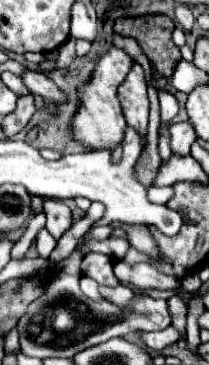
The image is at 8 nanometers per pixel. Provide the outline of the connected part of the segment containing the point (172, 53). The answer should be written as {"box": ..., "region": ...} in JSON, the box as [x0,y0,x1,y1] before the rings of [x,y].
{"box":[114,16,182,82],"region":[[[142,16],[142,18],[118,18],[114,32],[134,38],[144,54],[150,58],[154,70],[170,82],[174,66],[182,60],[180,50],[172,42],[174,22],[168,16]]]}

